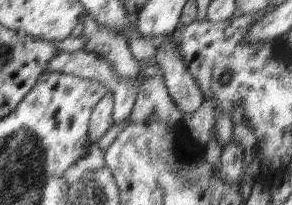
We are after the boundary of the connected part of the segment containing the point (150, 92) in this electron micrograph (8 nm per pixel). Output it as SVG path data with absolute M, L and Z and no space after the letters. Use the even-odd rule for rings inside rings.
M163 77L144 78L140 85L140 95L130 112L130 124L147 122L183 122L183 113L176 108L176 104L165 87L167 81Z

